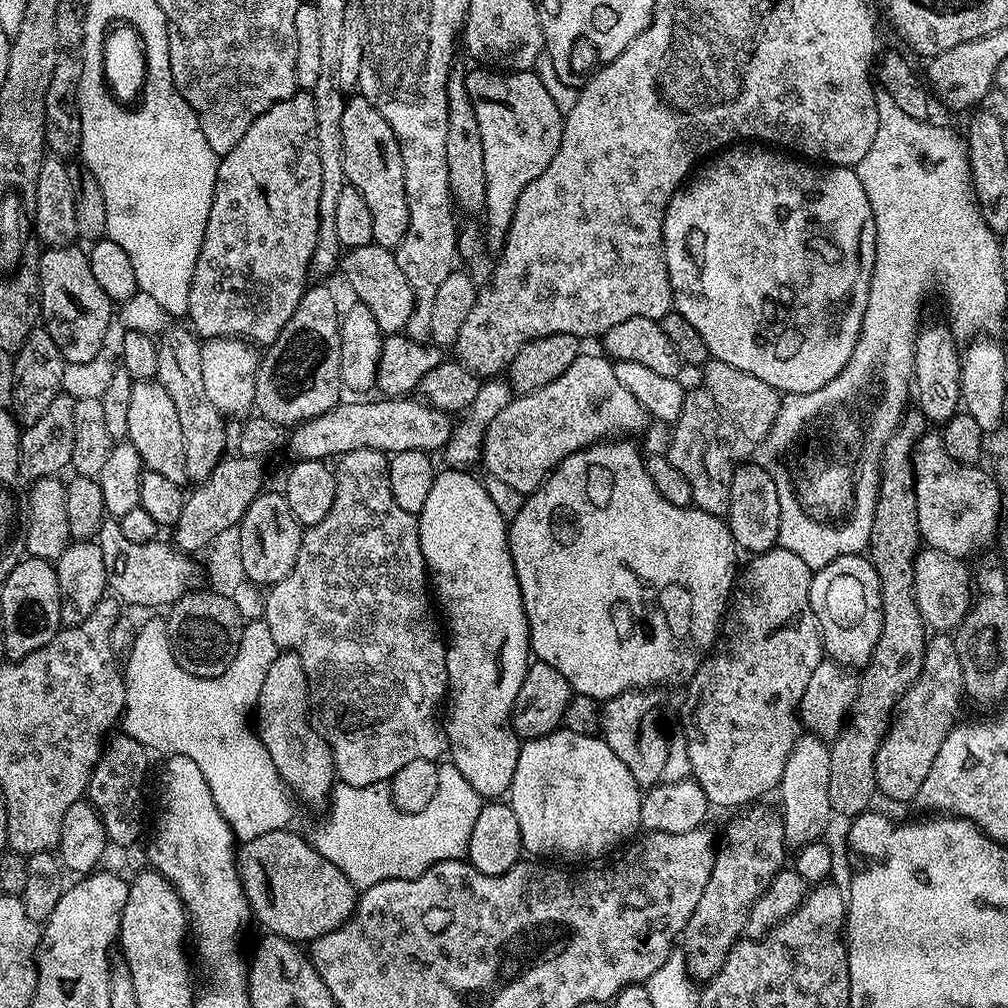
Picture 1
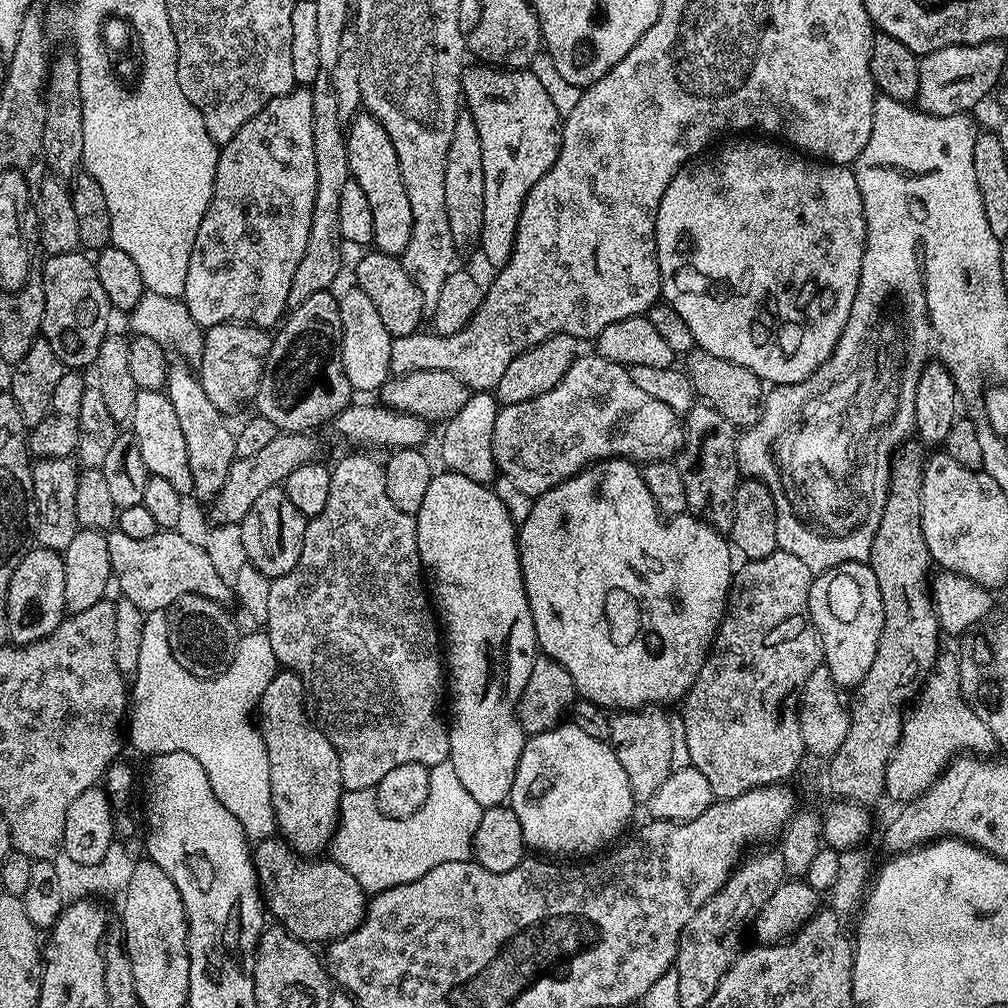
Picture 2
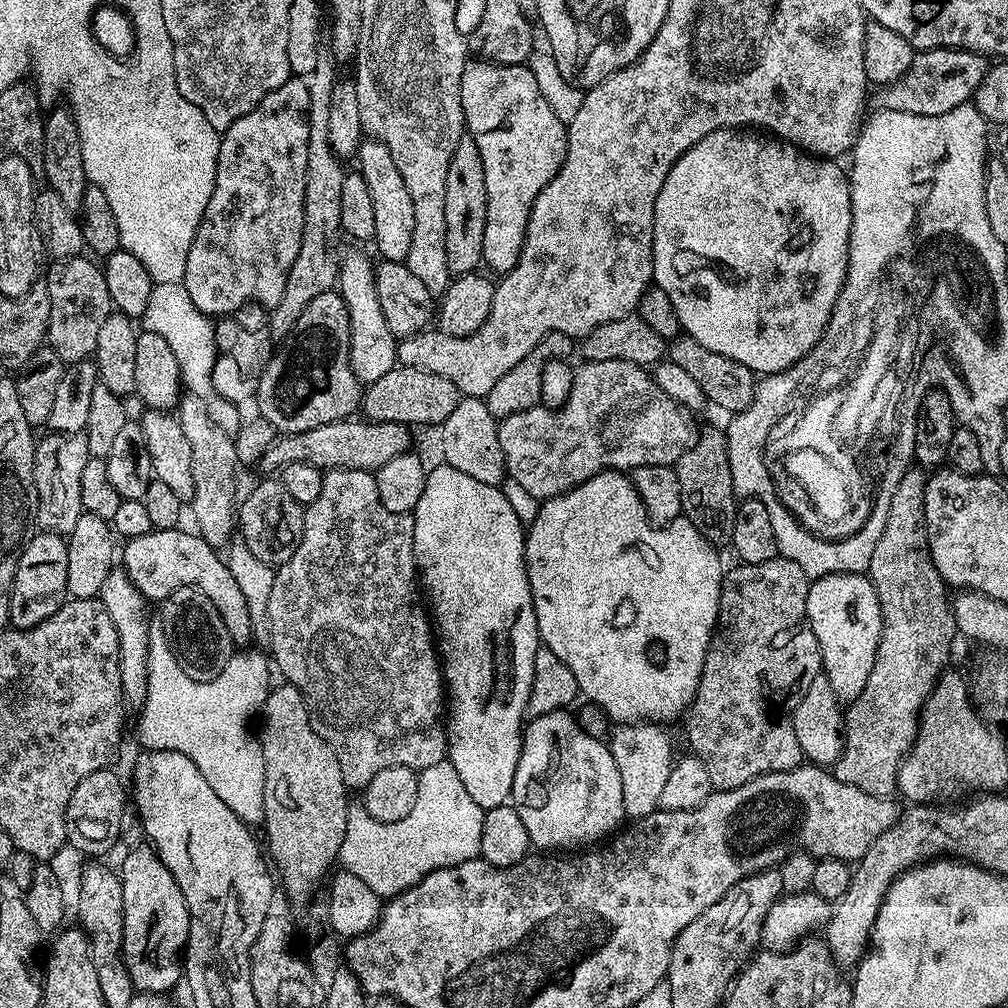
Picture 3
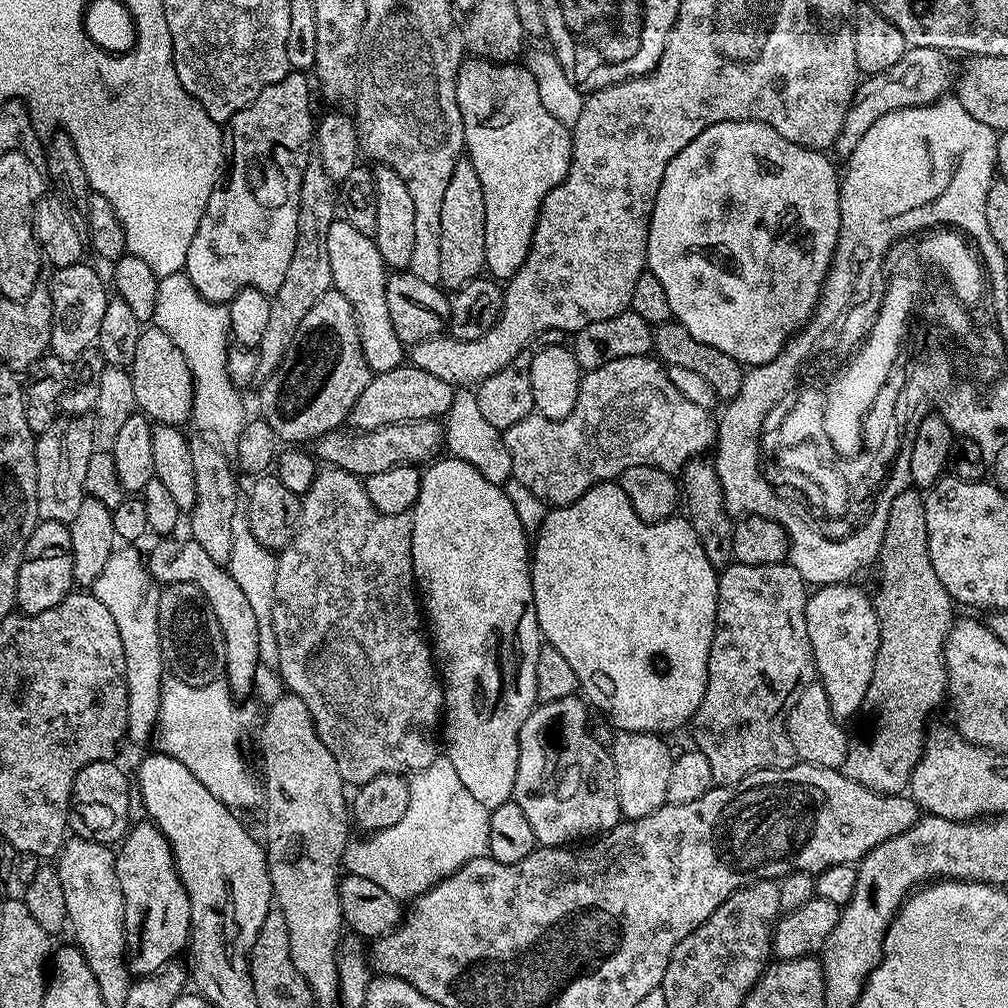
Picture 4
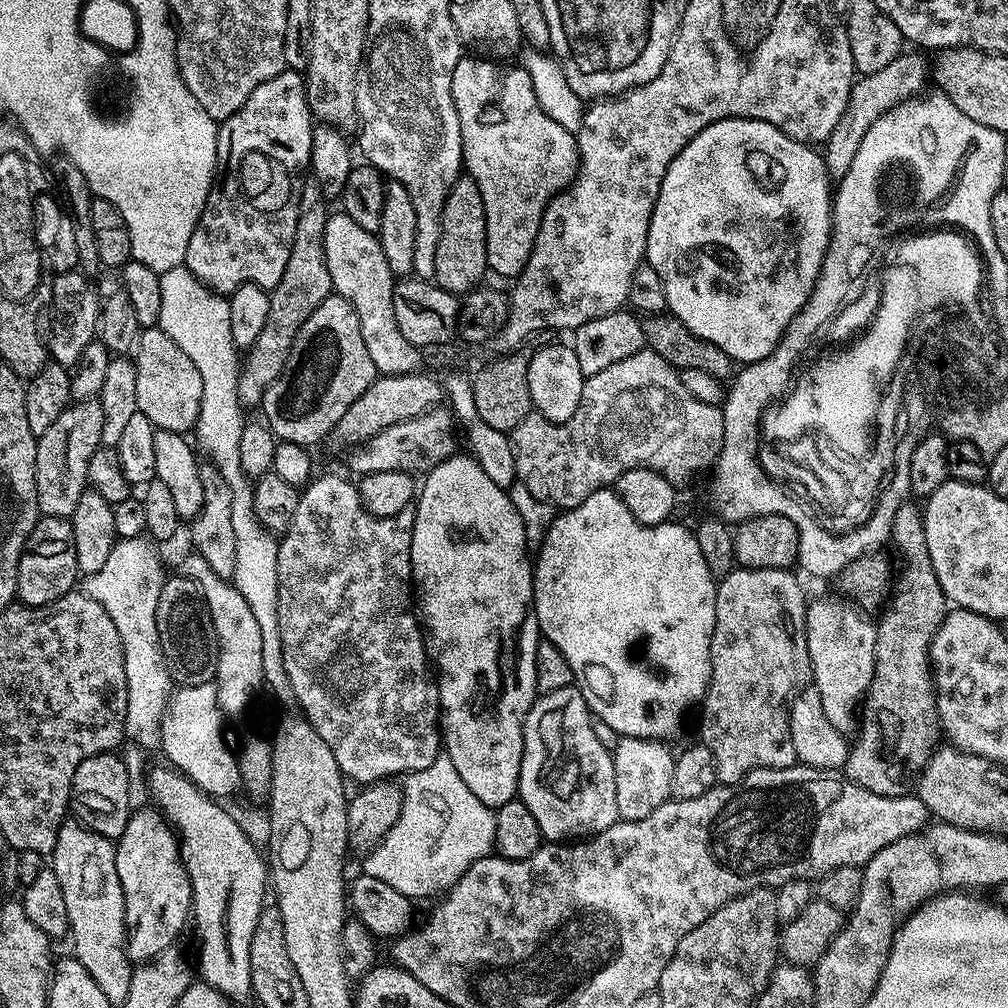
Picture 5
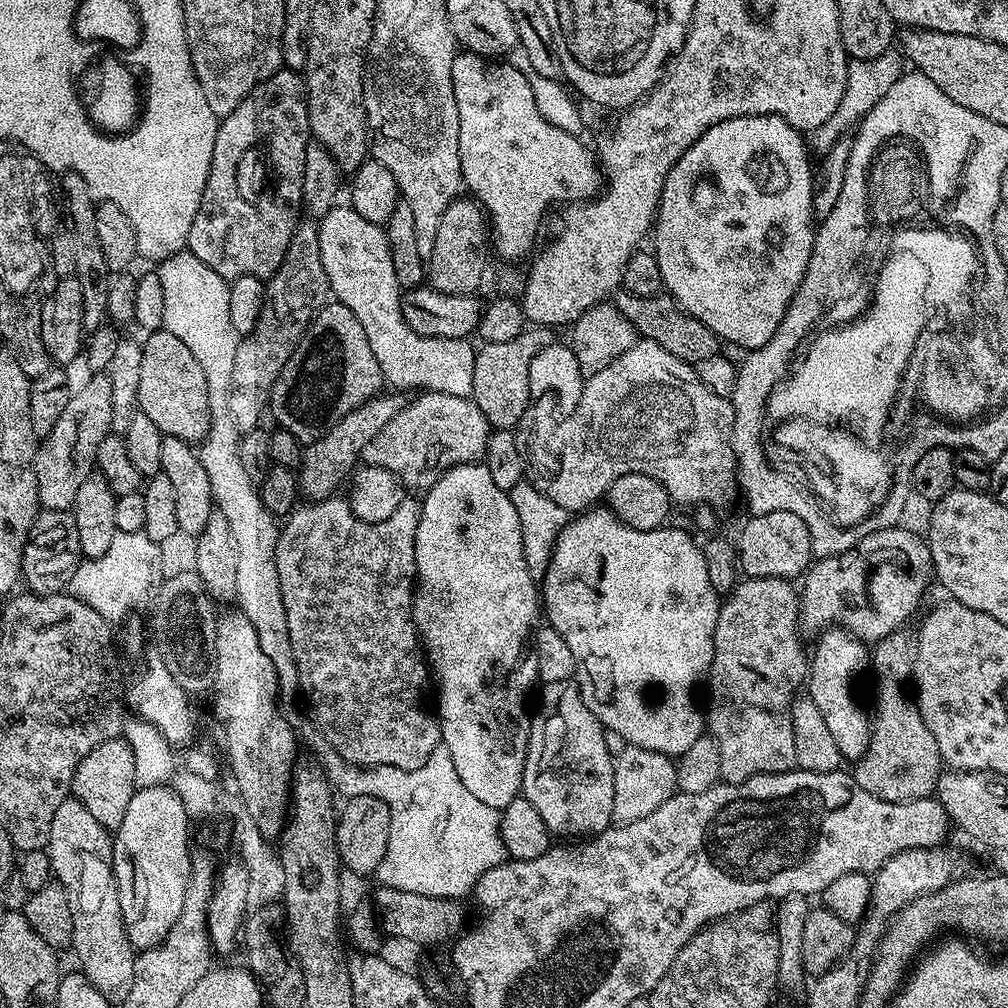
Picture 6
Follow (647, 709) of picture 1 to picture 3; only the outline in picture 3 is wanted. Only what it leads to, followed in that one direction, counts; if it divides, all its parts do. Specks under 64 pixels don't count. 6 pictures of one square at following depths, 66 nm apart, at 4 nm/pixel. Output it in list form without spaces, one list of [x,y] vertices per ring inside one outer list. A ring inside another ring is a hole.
[[[656,722],[620,724],[613,727],[612,739],[607,743],[614,754],[614,763],[618,765],[618,778],[622,778],[624,815],[633,821],[642,820],[660,808],[662,790],[670,778],[674,755],[672,740],[664,728],[667,727]]]

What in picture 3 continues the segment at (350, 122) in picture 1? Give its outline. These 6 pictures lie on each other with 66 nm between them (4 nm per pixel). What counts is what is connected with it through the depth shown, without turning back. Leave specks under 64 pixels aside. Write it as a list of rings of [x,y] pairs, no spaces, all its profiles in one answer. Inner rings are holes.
[[[365,138],[354,157],[355,167],[366,178],[370,199],[374,201],[374,247],[380,251],[380,260],[407,261],[410,241],[414,239],[414,201],[406,191],[406,182],[398,174],[398,162],[390,158],[390,150],[375,138]]]

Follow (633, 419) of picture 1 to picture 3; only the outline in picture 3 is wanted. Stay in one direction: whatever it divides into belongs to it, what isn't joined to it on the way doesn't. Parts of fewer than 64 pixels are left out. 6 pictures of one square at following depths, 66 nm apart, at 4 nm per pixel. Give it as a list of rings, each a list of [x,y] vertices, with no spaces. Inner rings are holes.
[[[590,360],[581,363],[581,365],[580,369],[578,367],[575,369],[568,400],[565,401],[563,407],[559,410],[545,406],[537,406],[530,410],[522,410],[518,414],[510,414],[504,420],[499,421],[498,424],[498,438],[502,446],[504,467],[507,475],[514,482],[519,482],[526,491],[530,494],[534,494],[534,498],[541,502],[550,499],[551,496],[560,496],[562,493],[570,491],[571,488],[577,488],[579,484],[586,482],[591,476],[599,472],[607,472],[609,470],[631,470],[638,466],[646,466],[647,464],[675,465],[676,461],[682,458],[685,447],[693,443],[694,437],[698,432],[698,424],[692,421],[693,413],[678,402],[674,402],[674,398],[667,396],[641,365],[622,362],[621,360],[611,360],[610,362],[594,362]]]

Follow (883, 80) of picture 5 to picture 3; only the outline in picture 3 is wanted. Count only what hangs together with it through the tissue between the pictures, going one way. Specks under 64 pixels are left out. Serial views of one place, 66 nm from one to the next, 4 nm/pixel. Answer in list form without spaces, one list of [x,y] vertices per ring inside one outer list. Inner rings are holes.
[[[926,48],[913,55],[908,75],[883,85],[877,91],[880,93],[871,97],[870,104],[876,110],[898,110],[923,116],[946,114],[975,97],[989,67],[989,61],[980,53],[968,52],[965,48]]]

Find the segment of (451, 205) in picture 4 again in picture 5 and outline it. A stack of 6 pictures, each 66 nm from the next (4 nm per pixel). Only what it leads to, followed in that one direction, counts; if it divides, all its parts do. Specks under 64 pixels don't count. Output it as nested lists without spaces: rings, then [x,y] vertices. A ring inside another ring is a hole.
[[[464,174],[454,182],[448,191],[448,197],[442,210],[440,219],[440,237],[438,238],[438,251],[434,254],[434,283],[442,290],[453,294],[467,294],[481,283],[480,280],[488,272],[488,259],[486,258],[486,210],[482,206],[480,191],[471,176]]]

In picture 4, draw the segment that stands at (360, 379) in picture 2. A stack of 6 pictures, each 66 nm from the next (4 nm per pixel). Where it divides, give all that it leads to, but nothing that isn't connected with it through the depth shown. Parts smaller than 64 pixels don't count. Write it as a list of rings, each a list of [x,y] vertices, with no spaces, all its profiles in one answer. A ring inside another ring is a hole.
[[[337,218],[330,226],[330,234],[326,234],[326,250],[330,254],[333,289],[354,306],[362,354],[369,368],[377,373],[401,367],[406,360],[406,346],[398,334],[394,334],[394,322],[390,322],[390,310],[386,306],[386,282],[390,272],[384,267],[382,254],[378,254],[375,239],[354,230],[350,222]]]

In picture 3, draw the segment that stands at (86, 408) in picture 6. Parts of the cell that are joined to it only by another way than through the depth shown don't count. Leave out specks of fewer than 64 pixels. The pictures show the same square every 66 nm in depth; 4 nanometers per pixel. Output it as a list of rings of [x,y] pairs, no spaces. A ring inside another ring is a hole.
[[[47,434],[40,436],[36,446],[34,482],[38,490],[37,525],[45,532],[69,537],[78,526],[78,518],[85,512],[82,506],[82,470],[89,460],[83,434]]]

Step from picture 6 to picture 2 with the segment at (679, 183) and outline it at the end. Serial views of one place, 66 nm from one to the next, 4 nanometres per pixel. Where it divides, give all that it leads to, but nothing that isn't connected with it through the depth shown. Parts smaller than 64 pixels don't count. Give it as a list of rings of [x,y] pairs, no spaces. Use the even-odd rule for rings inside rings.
[[[748,138],[737,139],[740,140],[737,144],[726,145],[713,156],[693,159],[681,168],[670,186],[666,186],[666,194],[662,194],[656,219],[660,291],[663,299],[674,310],[678,310],[682,322],[686,322],[690,334],[696,340],[696,347],[704,348],[710,354],[718,354],[718,358],[726,358],[738,366],[746,366],[746,370],[754,373],[760,381],[768,383],[769,380],[769,385],[797,384],[813,376],[832,357],[832,351],[836,349],[842,330],[850,318],[850,306],[854,306],[854,298],[858,294],[866,236],[862,194],[858,194],[856,173],[851,167],[829,164],[815,158],[805,159],[803,155],[776,142],[763,144],[760,140],[744,139]]]

